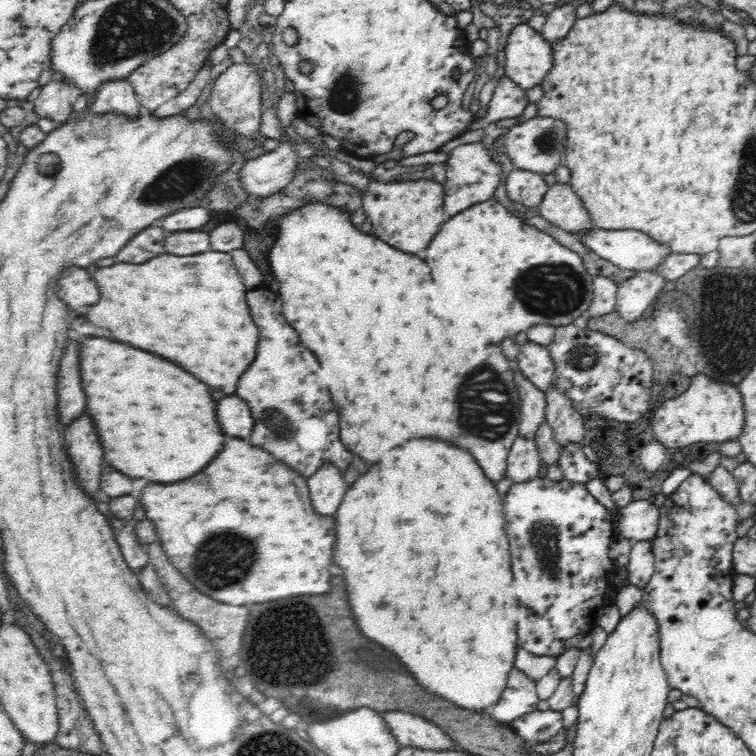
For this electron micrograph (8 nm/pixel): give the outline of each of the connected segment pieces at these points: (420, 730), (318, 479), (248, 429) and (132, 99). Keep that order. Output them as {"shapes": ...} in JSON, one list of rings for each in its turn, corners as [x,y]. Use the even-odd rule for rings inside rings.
{"shapes":[[[[390,709],[381,710],[378,713],[399,745],[444,748],[454,744],[442,727],[426,720],[422,715]]],[[[324,462],[310,478],[312,498],[320,512],[336,512],[348,487],[344,472],[334,462]]],[[[228,394],[220,400],[220,422],[232,436],[248,438],[256,428],[256,418],[250,404],[238,394]]],[[[112,77],[110,80],[100,82],[96,97],[89,108],[92,111],[120,111],[128,114],[138,114],[142,108],[134,84],[128,77]]]]}

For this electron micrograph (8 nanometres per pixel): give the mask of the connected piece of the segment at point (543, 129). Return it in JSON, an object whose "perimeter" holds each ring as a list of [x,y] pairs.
{"perimeter":[[[538,114],[525,122],[514,125],[505,136],[505,144],[507,154],[515,168],[552,174],[567,162],[570,123],[560,117]]]}

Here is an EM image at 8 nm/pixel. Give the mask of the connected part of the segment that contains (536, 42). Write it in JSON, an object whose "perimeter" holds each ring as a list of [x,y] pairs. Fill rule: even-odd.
{"perimeter":[[[528,22],[510,32],[505,56],[506,76],[530,90],[543,87],[555,67],[553,43]]]}

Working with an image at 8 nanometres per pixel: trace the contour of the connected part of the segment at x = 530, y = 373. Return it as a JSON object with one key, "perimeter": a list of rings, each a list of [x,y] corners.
{"perimeter":[[[528,340],[523,345],[520,369],[524,369],[524,375],[530,377],[530,380],[542,390],[546,390],[555,380],[555,364],[550,350],[538,342]]]}

